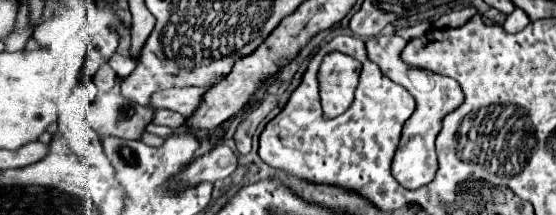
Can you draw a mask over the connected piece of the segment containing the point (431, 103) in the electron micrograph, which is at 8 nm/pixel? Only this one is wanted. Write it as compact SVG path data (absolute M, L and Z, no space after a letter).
M382 35L366 40L366 54L372 62L380 66L380 70L393 82L404 86L416 98L420 106L416 106L416 112L406 120L402 138L392 162L392 174L408 190L416 190L420 186L426 186L428 182L434 180L438 172L438 162L436 162L436 152L434 152L434 140L442 128L442 120L446 114L454 112L462 102L464 94L462 88L456 80L446 78L429 70L414 68L406 65L402 60L398 60L398 54L406 46L406 41L400 36Z

